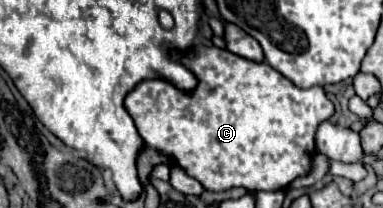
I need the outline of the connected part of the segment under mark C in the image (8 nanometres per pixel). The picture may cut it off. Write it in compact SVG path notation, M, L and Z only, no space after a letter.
M195 46L187 54L175 54L175 58L199 80L191 94L177 90L165 80L145 80L125 98L125 108L149 148L169 154L189 176L215 192L235 186L247 190L283 190L295 178L309 174L315 154L315 130L319 122L329 120L333 114L333 102L325 96L321 86L297 88L267 62L257 64L215 46Z

